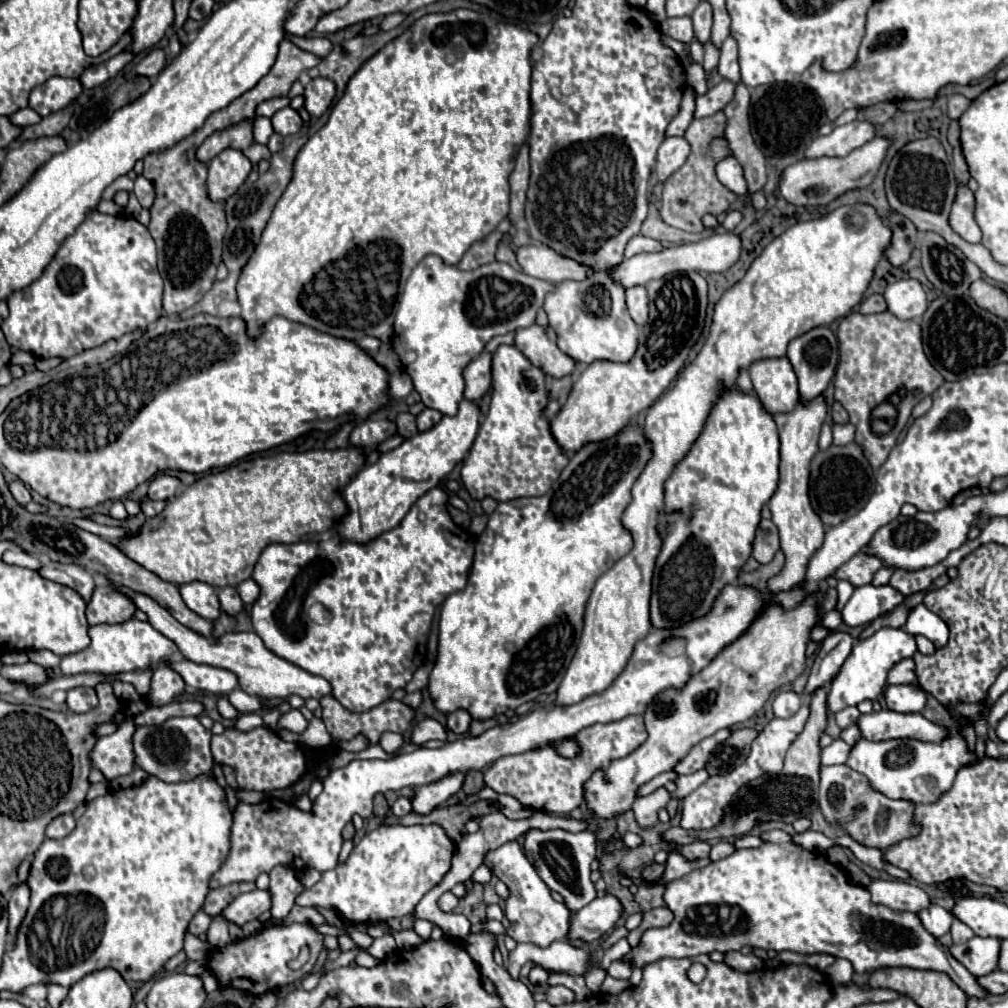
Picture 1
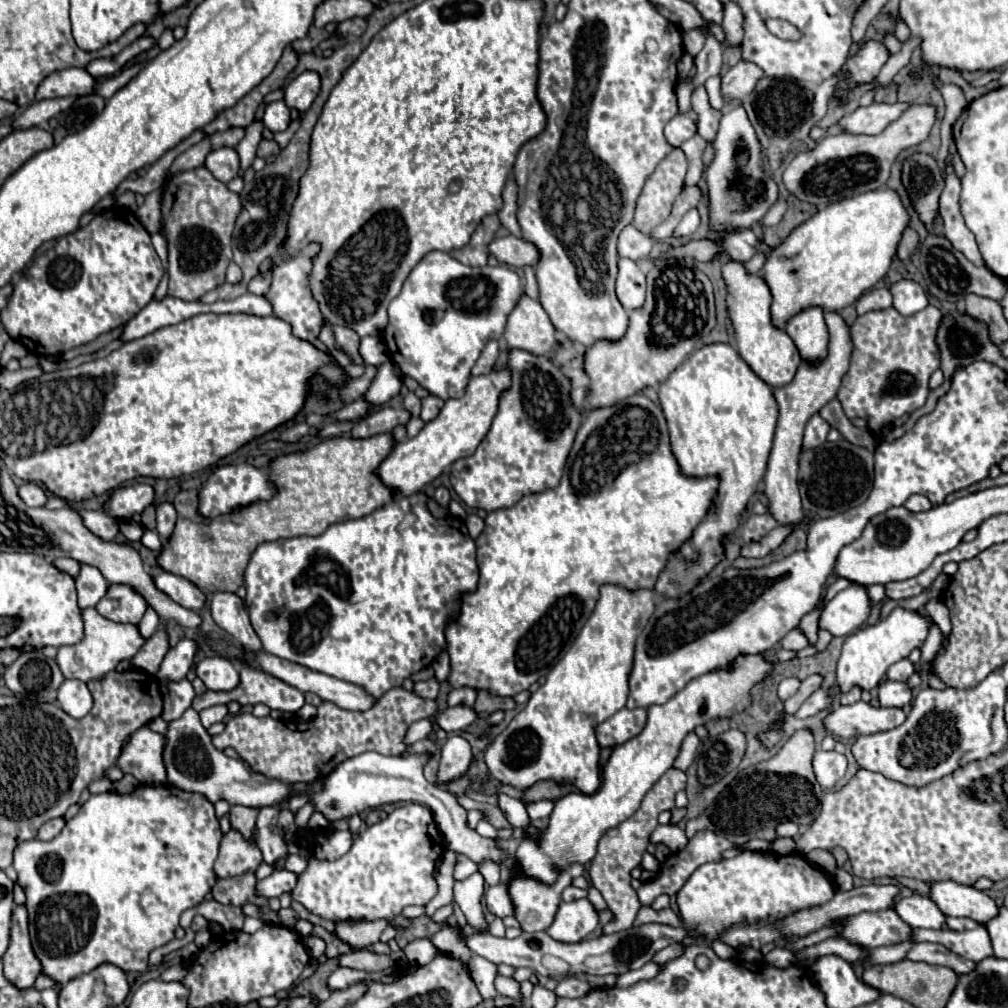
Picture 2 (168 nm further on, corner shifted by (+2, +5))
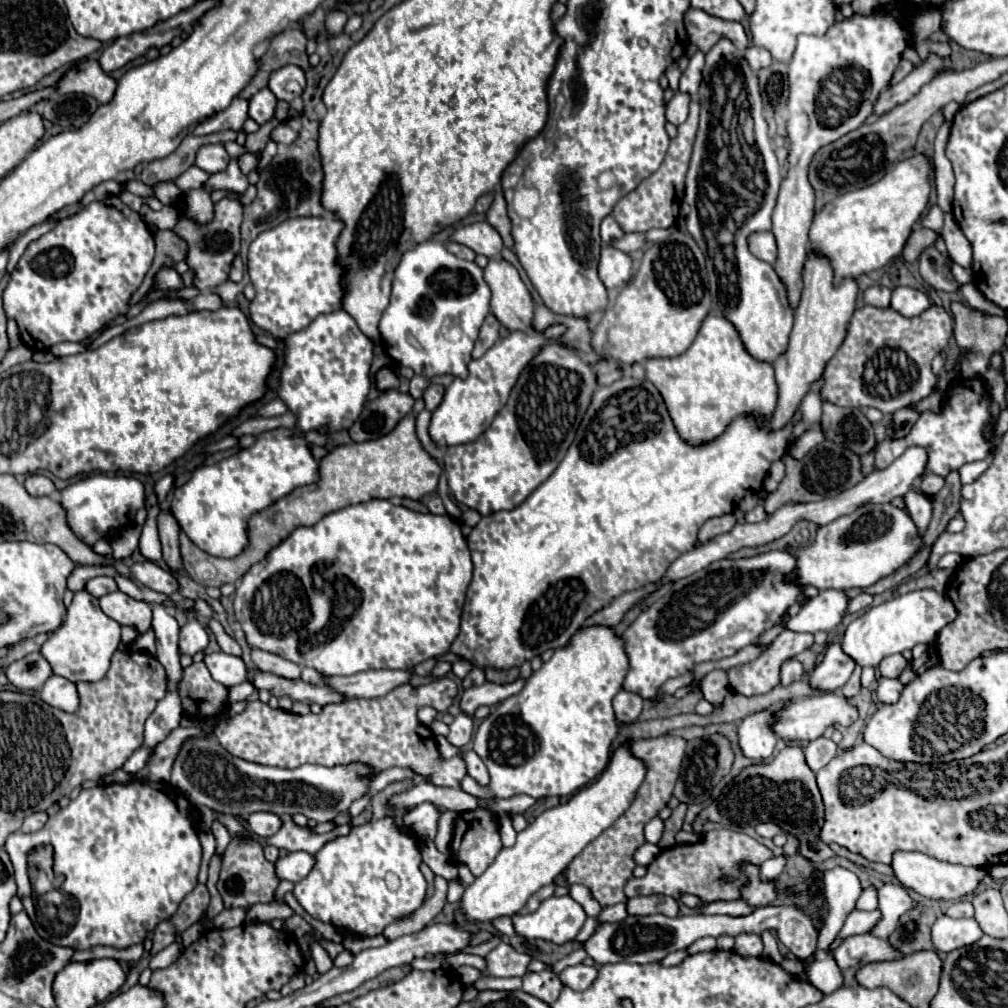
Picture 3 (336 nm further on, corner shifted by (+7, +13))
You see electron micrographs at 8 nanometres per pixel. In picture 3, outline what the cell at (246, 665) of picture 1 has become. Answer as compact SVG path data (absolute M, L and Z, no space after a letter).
M372 670L358 672L356 676L332 676L332 680L324 676L324 684L336 688L346 698L376 698L408 684L412 674L412 670Z

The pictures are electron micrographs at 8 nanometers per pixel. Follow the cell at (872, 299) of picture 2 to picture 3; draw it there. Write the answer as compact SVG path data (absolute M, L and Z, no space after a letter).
M872 286L864 292L864 302L876 308L888 308L890 306L890 296L892 290L886 286Z

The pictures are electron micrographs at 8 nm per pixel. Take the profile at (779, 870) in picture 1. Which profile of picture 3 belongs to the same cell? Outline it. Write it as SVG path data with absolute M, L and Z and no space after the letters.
M758 866L756 868L744 868L744 872L748 872L748 876L750 876L750 884L748 884L748 888L744 888L744 900L748 900L754 906L770 904L776 898L774 882L762 884L758 878Z

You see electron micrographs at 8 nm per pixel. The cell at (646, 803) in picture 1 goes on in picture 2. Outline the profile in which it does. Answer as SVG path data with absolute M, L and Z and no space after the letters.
M669 768L659 780L657 784L653 784L653 788L645 794L639 810L625 822L621 822L619 826L607 830L599 844L597 844L597 854L595 858L591 860L587 872L589 872L589 878L591 878L591 884L603 894L607 906L611 908L611 912L615 914L615 920L611 924L607 924L603 928L603 934L613 934L613 932L621 932L621 930L629 930L633 926L633 920L641 908L641 902L637 898L637 892L631 888L631 870L635 866L641 864L641 858L647 850L647 844L649 844L649 834L655 830L655 826L659 824L657 822L657 816L659 812L663 810L671 810L675 806L675 794L679 790L685 788L685 772L681 770L675 770L675 768Z

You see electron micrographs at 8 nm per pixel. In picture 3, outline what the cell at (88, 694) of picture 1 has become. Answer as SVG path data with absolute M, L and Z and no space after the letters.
M50 676L40 688L38 696L46 704L60 708L64 712L74 712L80 702L80 698L76 696L76 686L70 680L64 680L62 676Z

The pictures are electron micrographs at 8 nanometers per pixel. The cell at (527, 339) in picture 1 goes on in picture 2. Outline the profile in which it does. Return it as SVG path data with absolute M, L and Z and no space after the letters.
M521 296L521 300L513 308L513 312L509 314L509 320L505 326L505 338L511 348L525 350L533 356L549 356L553 352L553 348L559 344L557 332L549 320L549 314L543 310L543 306L539 302L531 300L529 296Z

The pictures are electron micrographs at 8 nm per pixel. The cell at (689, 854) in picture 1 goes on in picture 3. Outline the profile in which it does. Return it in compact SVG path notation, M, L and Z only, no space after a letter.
M710 830L700 842L696 844L682 844L662 850L656 860L648 866L646 876L632 878L626 884L626 896L650 896L650 894L666 894L680 900L682 894L692 894L700 898L702 904L710 902L732 902L742 898L742 888L750 882L750 878L742 872L742 864L760 866L762 862L774 858L772 850L760 844L758 840L734 832L734 830Z

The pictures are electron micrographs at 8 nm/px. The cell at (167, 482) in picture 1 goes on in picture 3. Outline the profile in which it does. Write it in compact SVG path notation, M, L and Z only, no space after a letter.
M86 476L64 490L60 490L60 506L66 510L66 522L70 530L86 544L94 546L102 538L112 538L118 532L134 526L136 512L144 506L144 486L132 476Z

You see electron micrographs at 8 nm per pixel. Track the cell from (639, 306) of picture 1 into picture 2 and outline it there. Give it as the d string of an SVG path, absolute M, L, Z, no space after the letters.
M619 258L617 298L625 310L637 310L645 302L645 274L629 258Z

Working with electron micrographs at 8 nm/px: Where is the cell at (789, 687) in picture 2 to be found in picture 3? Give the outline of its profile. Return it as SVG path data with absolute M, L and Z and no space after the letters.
M792 658L792 660L786 660L782 664L782 672L780 674L782 674L782 684L792 684L792 682L804 678L804 668L796 658Z

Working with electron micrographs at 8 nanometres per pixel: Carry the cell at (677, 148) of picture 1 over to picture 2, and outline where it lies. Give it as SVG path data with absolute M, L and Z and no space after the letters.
M689 110L687 114L679 114L675 116L667 126L665 126L665 138L673 148L679 148L685 140L693 138L697 134L697 126L693 124L693 120L697 118L697 114L693 110Z

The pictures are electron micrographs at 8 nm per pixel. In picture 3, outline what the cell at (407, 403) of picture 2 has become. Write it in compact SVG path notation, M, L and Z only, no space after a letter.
M414 376L410 380L410 396L412 398L422 398L424 390L428 388L428 384L430 384L430 380L426 376Z

